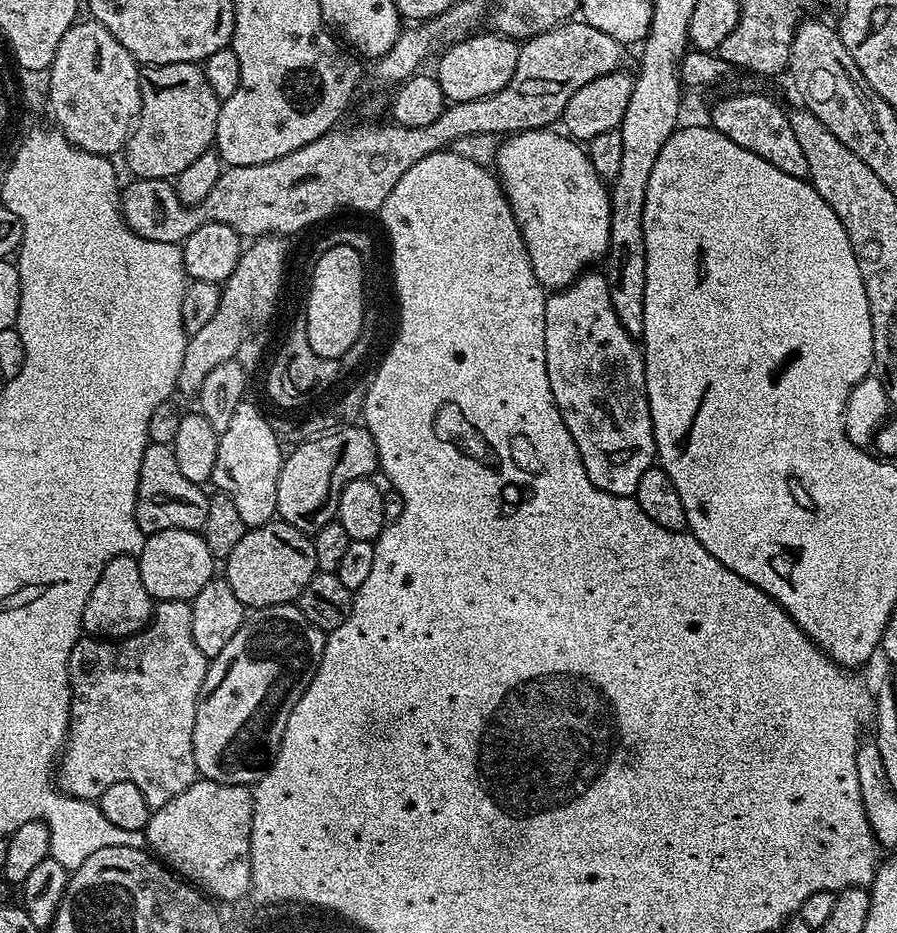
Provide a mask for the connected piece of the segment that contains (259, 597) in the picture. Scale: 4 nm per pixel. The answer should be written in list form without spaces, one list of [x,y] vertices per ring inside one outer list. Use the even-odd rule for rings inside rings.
[[[273,518],[268,524],[257,528],[245,530],[238,546],[234,546],[234,550],[230,550],[230,554],[222,564],[223,579],[227,580],[230,590],[234,590],[238,602],[242,602],[245,609],[248,610],[299,601],[302,590],[306,590],[306,582],[310,582],[310,578],[314,578],[317,571],[312,536],[279,518]]]

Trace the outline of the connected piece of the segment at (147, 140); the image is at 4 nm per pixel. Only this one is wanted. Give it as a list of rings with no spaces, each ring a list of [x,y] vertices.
[[[174,62],[141,67],[140,114],[122,152],[122,157],[124,156],[129,170],[132,171],[131,175],[141,180],[172,180],[182,174],[182,170],[186,170],[190,162],[194,162],[203,152],[213,147],[221,103],[214,90],[210,90],[210,82],[206,82],[206,74],[199,63]]]

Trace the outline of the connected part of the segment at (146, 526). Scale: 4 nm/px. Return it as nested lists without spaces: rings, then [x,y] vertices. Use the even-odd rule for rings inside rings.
[[[149,443],[148,449],[142,454],[142,470],[138,474],[138,490],[136,491],[138,526],[145,534],[171,528],[200,532],[206,522],[210,499],[209,493],[206,494],[204,491],[205,489],[201,485],[188,481],[182,474],[182,470],[178,470],[178,458],[174,458],[174,450],[170,444]]]

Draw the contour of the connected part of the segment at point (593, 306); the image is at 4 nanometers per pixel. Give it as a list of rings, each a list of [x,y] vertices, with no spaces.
[[[589,270],[583,273],[568,288],[553,291],[544,301],[546,306],[546,374],[550,378],[550,390],[554,394],[554,402],[562,414],[562,422],[566,422],[566,430],[570,430],[570,438],[574,438],[574,446],[580,455],[582,466],[586,466],[586,474],[598,490],[606,490],[610,494],[619,496],[635,497],[638,490],[638,481],[642,479],[642,474],[653,467],[656,460],[656,439],[652,429],[652,419],[650,418],[650,406],[648,405],[648,395],[646,394],[646,382],[644,381],[644,358],[642,348],[618,320],[618,314],[614,312],[614,302],[610,302],[610,290],[608,289],[608,277],[603,271]]]

